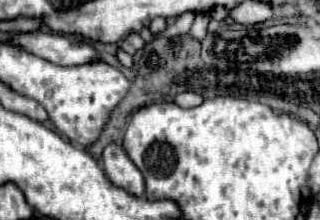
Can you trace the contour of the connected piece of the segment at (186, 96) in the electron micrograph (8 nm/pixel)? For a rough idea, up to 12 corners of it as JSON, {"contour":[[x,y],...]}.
{"contour":[[190,93],[176,95],[174,103],[184,109],[196,107],[204,95]]}

